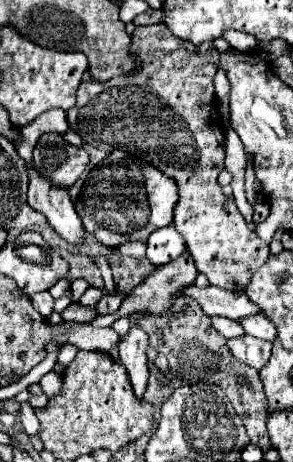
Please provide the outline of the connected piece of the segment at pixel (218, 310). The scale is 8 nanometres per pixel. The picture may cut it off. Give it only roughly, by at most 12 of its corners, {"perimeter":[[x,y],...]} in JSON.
{"perimeter":[[191,285],[183,295],[233,321],[261,313],[245,291]]}

